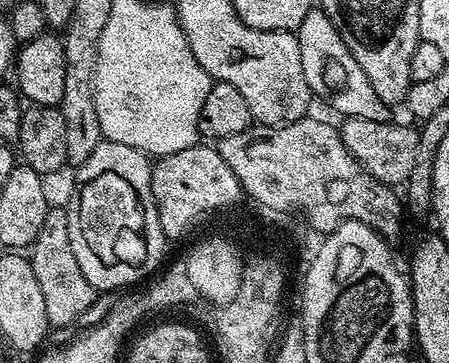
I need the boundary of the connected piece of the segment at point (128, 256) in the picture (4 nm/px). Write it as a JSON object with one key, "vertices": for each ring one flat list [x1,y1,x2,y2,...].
{"vertices":[[102,140,97,147,93,147,93,155,89,155,89,159,85,159,85,163,74,170,75,198,67,209,69,243,73,247,73,255,77,255,77,267,81,267,81,275,89,279,96,291,131,285,160,268,165,238,151,194,152,168,152,158,141,150]]}

